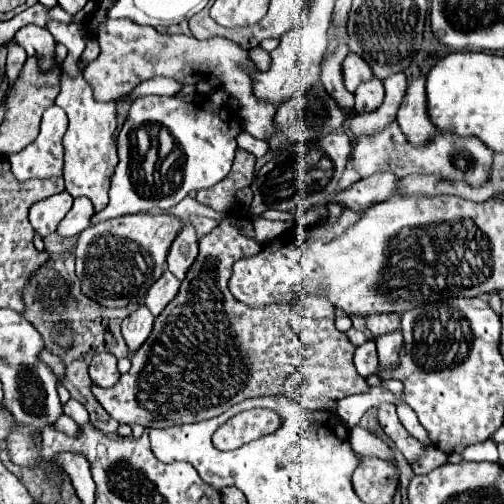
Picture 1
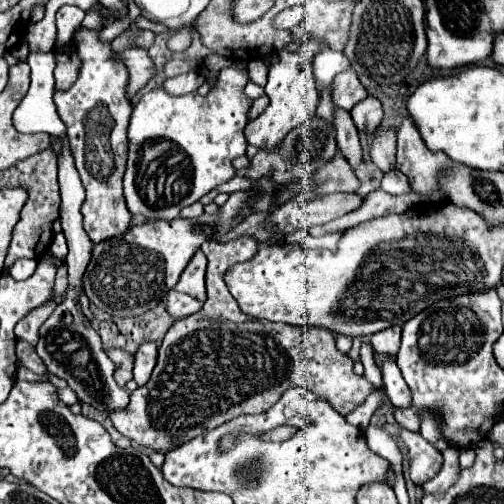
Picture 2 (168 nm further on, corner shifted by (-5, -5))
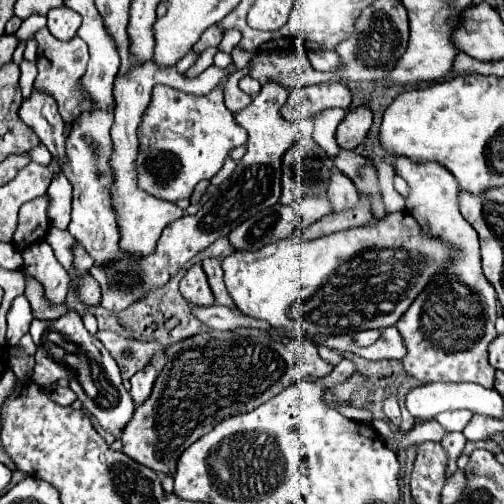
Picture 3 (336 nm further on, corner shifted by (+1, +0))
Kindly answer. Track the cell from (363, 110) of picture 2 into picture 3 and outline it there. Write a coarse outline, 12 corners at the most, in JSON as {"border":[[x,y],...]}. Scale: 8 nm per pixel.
{"border":[[352,108],[336,128],[340,148],[354,150],[372,126],[370,108]]}

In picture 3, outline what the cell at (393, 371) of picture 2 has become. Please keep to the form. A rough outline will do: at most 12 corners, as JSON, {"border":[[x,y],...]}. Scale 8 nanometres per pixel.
{"border":[[396,394],[384,400],[384,414],[400,426],[400,408]]}

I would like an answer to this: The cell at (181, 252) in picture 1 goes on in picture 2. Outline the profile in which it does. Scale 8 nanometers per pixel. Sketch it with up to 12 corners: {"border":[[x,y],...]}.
{"border":[[198,249],[174,289],[204,301],[206,257]]}

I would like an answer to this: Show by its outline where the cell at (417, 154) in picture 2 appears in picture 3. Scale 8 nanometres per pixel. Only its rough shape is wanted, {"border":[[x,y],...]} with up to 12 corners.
{"border":[[396,158],[406,210],[454,250],[396,324],[420,382],[494,388],[496,290],[440,164]]}

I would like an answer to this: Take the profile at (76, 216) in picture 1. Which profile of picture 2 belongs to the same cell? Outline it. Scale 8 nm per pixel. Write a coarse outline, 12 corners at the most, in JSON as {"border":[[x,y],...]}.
{"border":[[56,233],[50,245],[54,257],[60,261],[68,253],[64,233]]}

